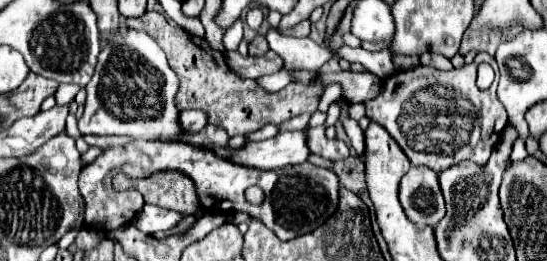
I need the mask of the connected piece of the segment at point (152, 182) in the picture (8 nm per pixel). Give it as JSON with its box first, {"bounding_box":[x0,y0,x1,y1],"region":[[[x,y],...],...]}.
{"bounding_box":[113,171,203,215],"region":[[[159,171],[135,181],[125,177],[125,173],[115,173],[113,189],[135,189],[145,197],[145,203],[159,205],[163,209],[173,209],[181,215],[195,215],[203,211],[195,183],[181,171]]]}

